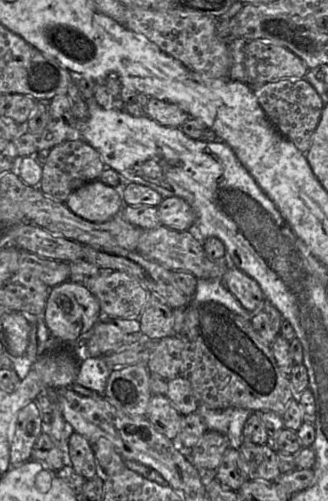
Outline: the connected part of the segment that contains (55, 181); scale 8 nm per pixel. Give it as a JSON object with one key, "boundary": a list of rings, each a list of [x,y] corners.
{"boundary":[[[81,138],[69,139],[43,155],[42,178],[37,187],[49,198],[65,203],[72,192],[91,181],[99,180],[106,168],[100,154]]]}

